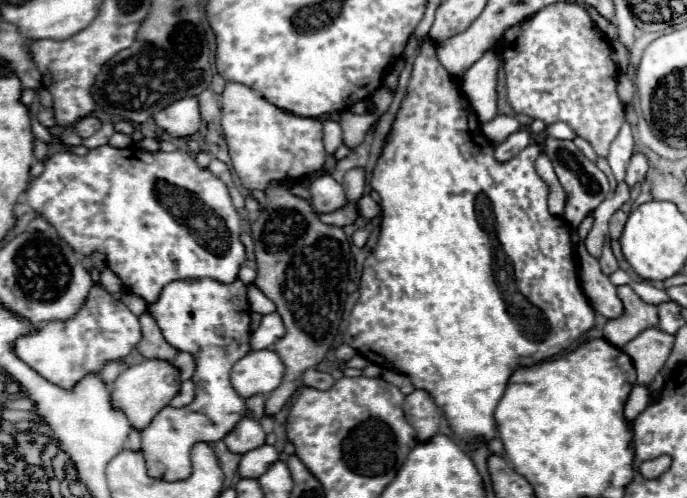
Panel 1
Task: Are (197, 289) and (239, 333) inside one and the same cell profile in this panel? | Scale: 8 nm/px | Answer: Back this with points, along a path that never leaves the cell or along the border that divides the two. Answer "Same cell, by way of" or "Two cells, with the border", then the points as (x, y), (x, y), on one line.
Same cell, by way of (218, 307), (231, 316)

